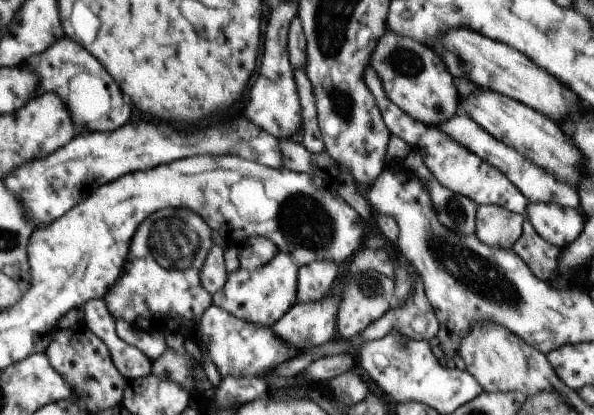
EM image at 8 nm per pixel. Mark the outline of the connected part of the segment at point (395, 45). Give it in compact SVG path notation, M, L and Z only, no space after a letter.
M385 30L375 42L368 67L380 81L384 96L408 118L424 126L434 127L460 113L457 107L460 95L456 91L456 81L430 47Z

